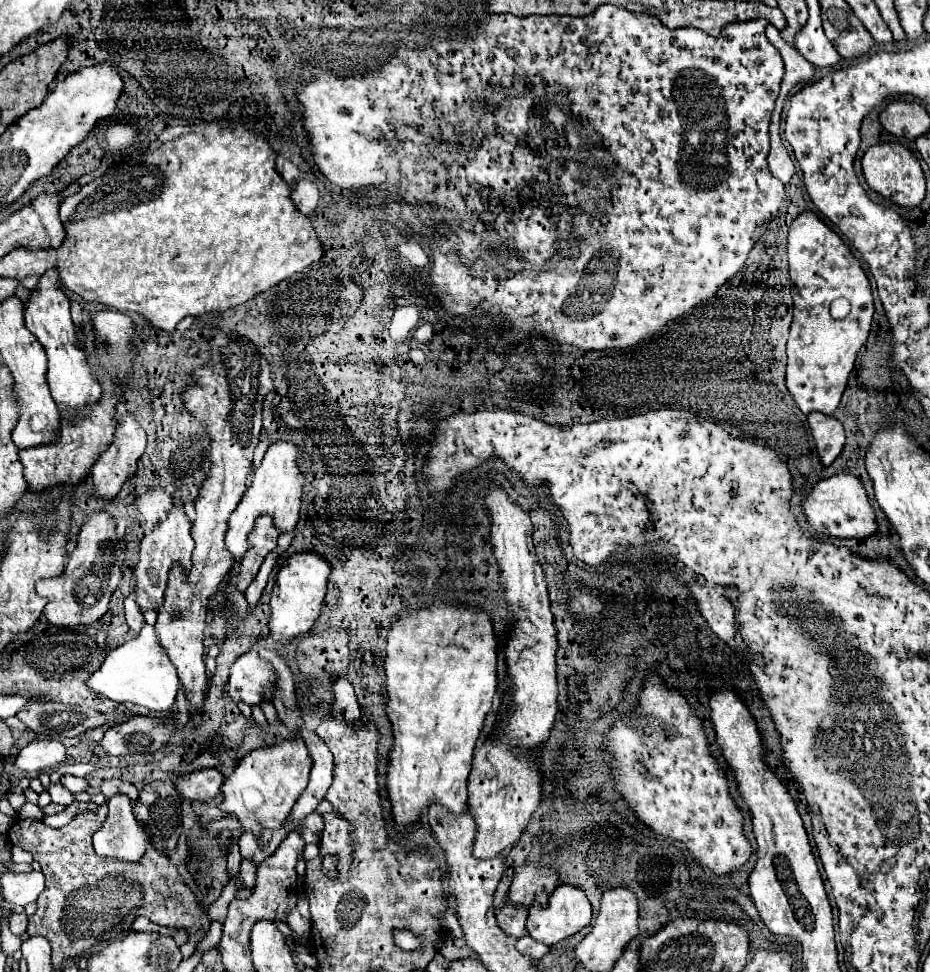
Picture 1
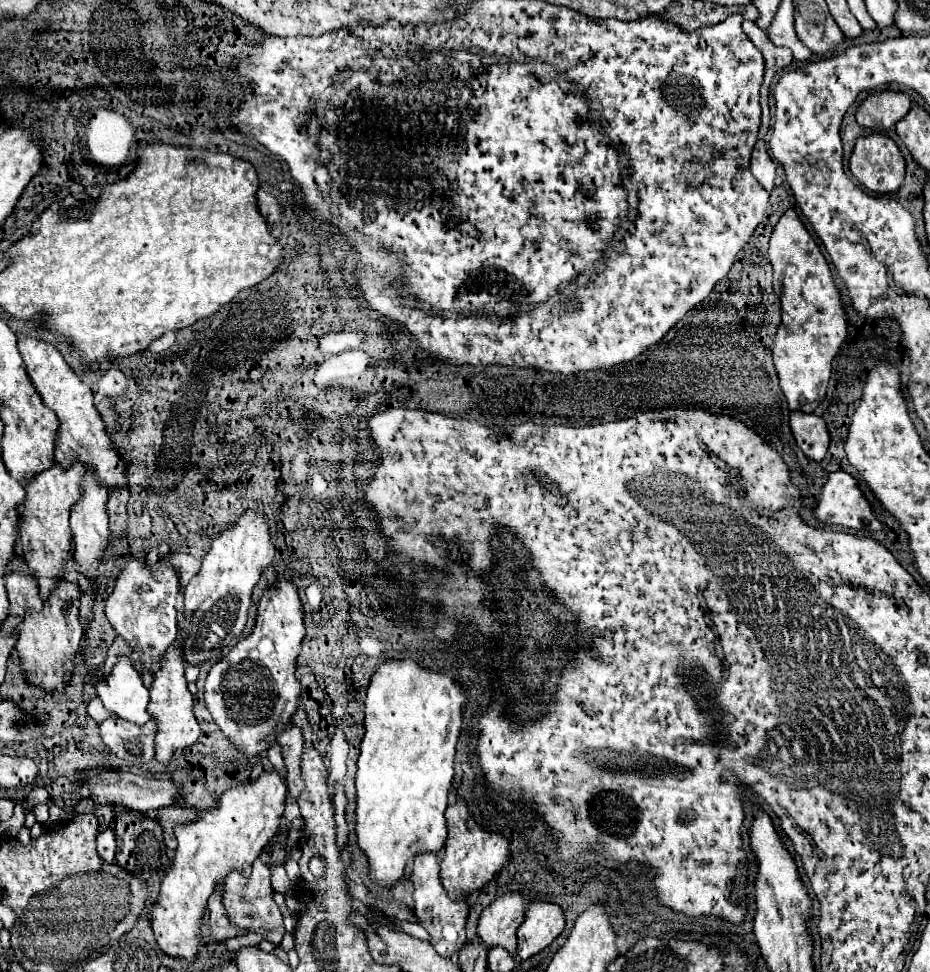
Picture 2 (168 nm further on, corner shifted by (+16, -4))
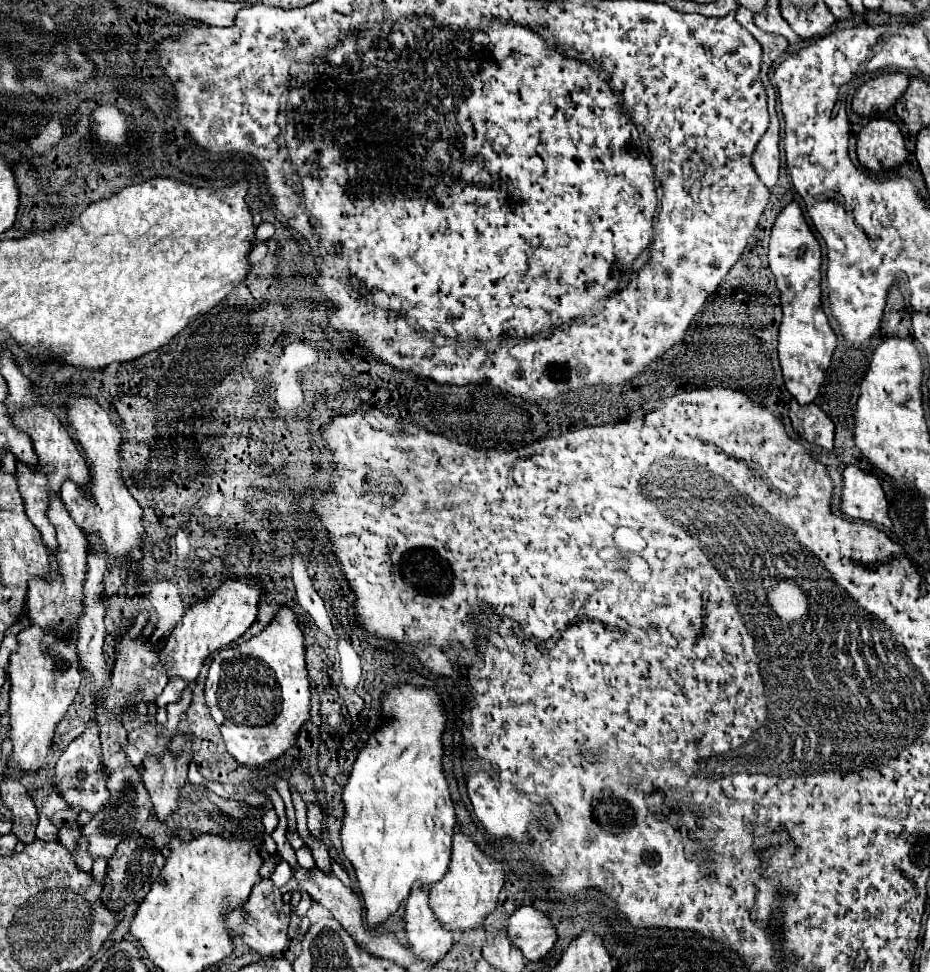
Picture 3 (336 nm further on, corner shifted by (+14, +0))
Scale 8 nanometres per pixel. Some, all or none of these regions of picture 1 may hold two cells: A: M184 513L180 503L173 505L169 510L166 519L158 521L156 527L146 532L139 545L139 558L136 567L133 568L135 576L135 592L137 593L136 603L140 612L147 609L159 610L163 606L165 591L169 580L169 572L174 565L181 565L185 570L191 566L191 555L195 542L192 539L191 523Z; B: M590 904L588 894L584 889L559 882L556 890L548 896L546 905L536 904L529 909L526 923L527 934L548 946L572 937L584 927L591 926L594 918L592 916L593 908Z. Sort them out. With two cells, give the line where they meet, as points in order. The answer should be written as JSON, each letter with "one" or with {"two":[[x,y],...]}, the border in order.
{"A":"one","B":"one"}

